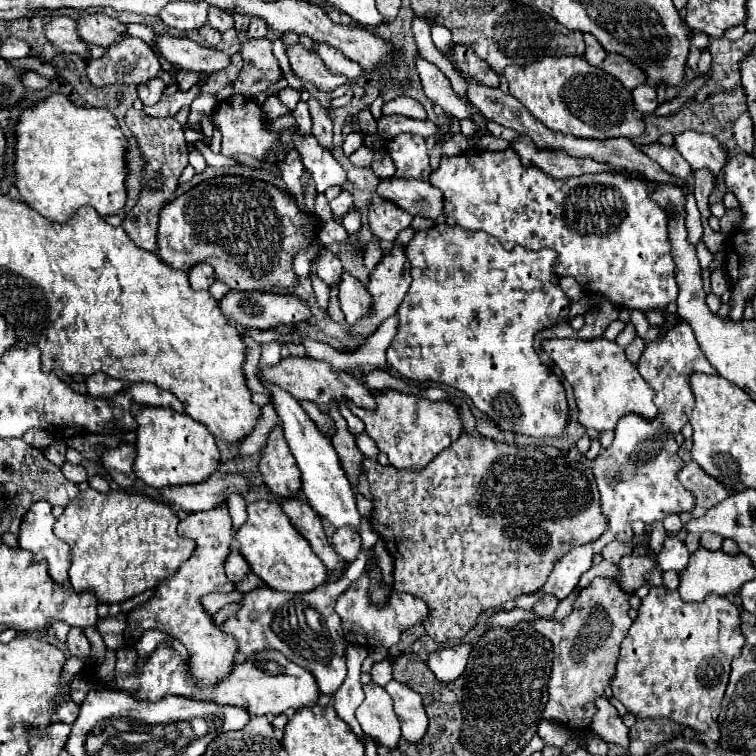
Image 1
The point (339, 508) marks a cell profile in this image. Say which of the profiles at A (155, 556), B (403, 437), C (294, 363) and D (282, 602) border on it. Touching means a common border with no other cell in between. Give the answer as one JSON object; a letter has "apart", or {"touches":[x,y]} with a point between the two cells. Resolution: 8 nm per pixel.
{"A":"apart","B":"apart","C":{"touches":[280,387]},"D":{"touches":[360,524]}}

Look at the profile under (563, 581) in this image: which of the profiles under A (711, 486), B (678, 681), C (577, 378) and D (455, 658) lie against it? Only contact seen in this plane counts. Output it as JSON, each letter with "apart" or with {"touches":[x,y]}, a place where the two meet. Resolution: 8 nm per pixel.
{"A":{"touches":[687,488]},"B":"apart","C":{"touches":[654,401]},"D":"apart"}

